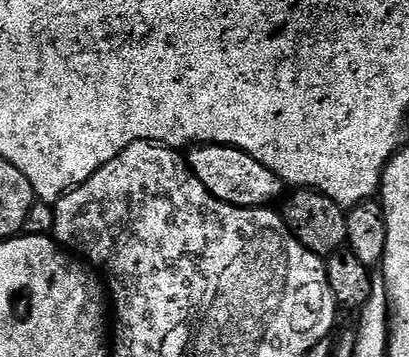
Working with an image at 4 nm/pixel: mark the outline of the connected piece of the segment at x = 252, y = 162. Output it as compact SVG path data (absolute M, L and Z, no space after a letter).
M202 144L193 147L186 156L188 169L218 198L227 204L233 204L239 208L263 208L272 206L285 195L286 185L283 180L274 174L262 162L258 162L250 154L246 154L237 148L231 148L225 144Z

